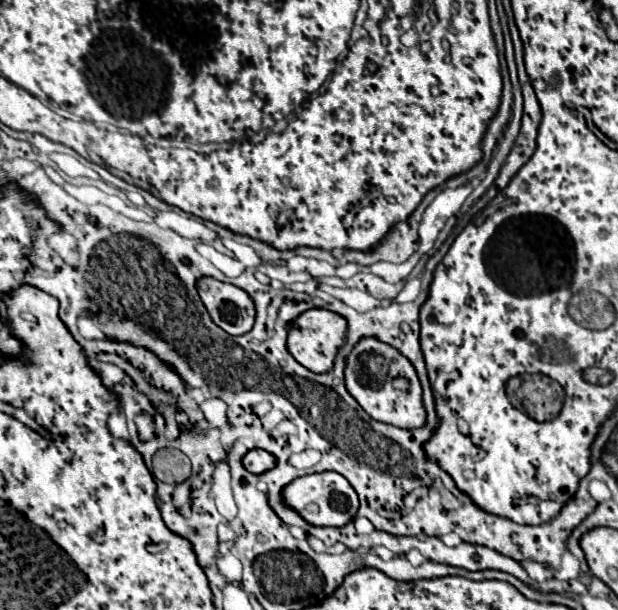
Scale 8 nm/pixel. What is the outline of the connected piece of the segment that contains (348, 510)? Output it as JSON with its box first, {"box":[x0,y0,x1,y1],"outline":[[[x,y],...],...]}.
{"box":[282,471,358,527],"outline":[[[324,471],[324,473],[312,473],[294,479],[282,489],[282,499],[284,505],[300,513],[306,523],[316,525],[316,527],[342,527],[350,523],[358,511],[358,495],[352,489],[352,485],[338,473],[334,471]]]}

